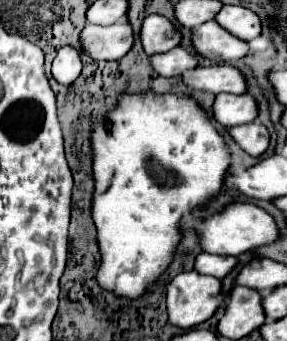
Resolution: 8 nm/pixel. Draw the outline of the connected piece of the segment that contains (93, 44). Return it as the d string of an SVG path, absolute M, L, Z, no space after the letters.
M126 20L112 26L84 26L80 34L82 50L92 60L118 60L132 46L132 28Z

